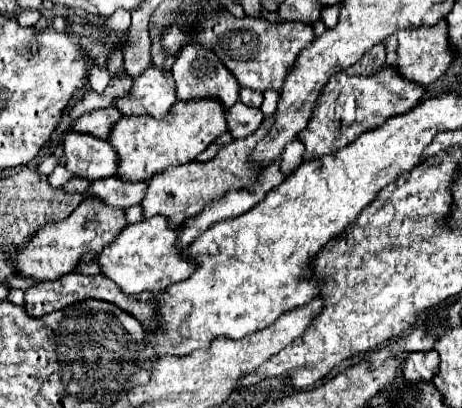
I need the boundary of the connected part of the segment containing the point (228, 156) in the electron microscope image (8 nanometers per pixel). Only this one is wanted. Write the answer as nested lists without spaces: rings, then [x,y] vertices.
[[[267,117],[263,121],[263,125],[253,135],[223,145],[219,149],[219,153],[207,163],[191,161],[191,163],[185,163],[185,165],[177,165],[177,167],[169,167],[169,169],[157,171],[149,179],[147,193],[145,193],[143,201],[141,201],[143,219],[155,217],[155,215],[163,215],[163,217],[167,217],[171,227],[177,227],[183,221],[187,221],[189,217],[195,217],[197,213],[201,213],[201,209],[209,201],[215,201],[217,197],[221,197],[231,187],[245,187],[245,185],[251,185],[253,181],[257,181],[257,177],[261,175],[263,169],[257,169],[255,165],[251,165],[249,163],[249,155],[255,149],[257,141],[265,135],[265,131],[269,131],[271,125],[273,125],[273,117]]]

